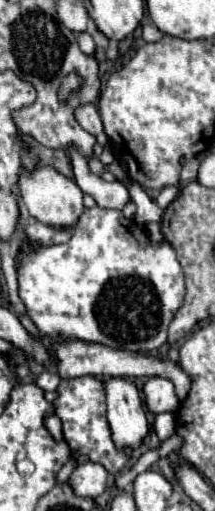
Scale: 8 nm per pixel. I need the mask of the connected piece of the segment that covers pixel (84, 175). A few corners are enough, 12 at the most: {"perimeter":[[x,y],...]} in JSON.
{"perimeter":[[71,150],[77,186],[97,206],[123,210],[123,182],[91,174],[87,160]]}

